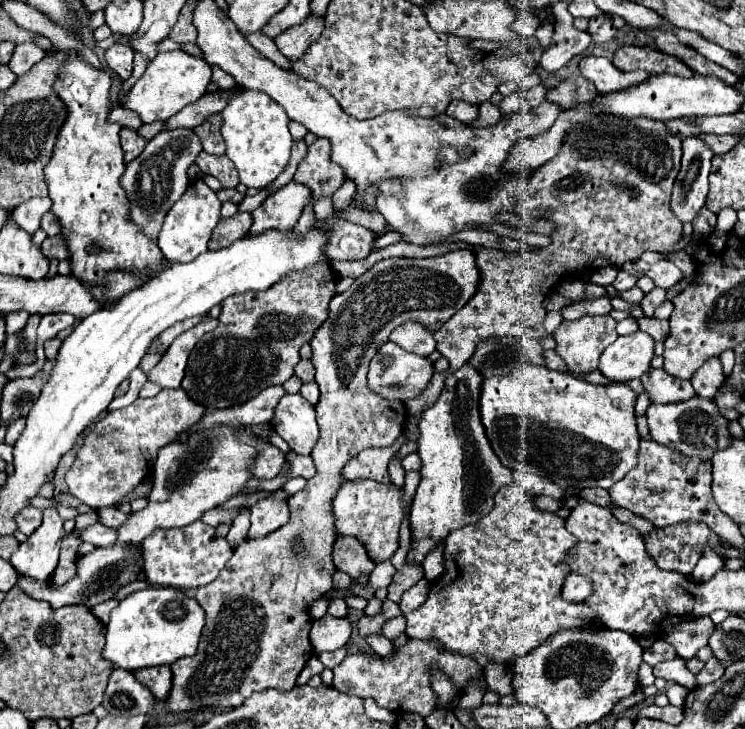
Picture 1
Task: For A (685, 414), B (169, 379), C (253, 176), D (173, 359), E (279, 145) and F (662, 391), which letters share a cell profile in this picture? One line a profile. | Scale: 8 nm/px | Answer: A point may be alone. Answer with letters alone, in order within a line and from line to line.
A
B D
C E
F

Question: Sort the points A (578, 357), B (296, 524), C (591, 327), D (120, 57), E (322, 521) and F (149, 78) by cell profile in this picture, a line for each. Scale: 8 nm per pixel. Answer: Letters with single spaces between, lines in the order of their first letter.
A C
B E
D
F

